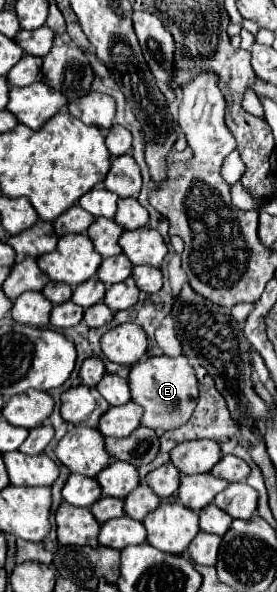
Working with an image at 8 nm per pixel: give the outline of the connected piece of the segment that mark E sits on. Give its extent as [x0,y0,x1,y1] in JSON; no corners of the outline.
[129,355,197,429]

